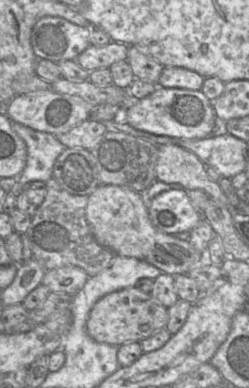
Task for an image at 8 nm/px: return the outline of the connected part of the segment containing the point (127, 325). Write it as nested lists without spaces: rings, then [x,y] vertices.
[[[130,287],[100,298],[90,311],[86,330],[96,342],[121,346],[132,341],[140,342],[166,328],[168,318],[168,308],[157,302],[150,293]]]

